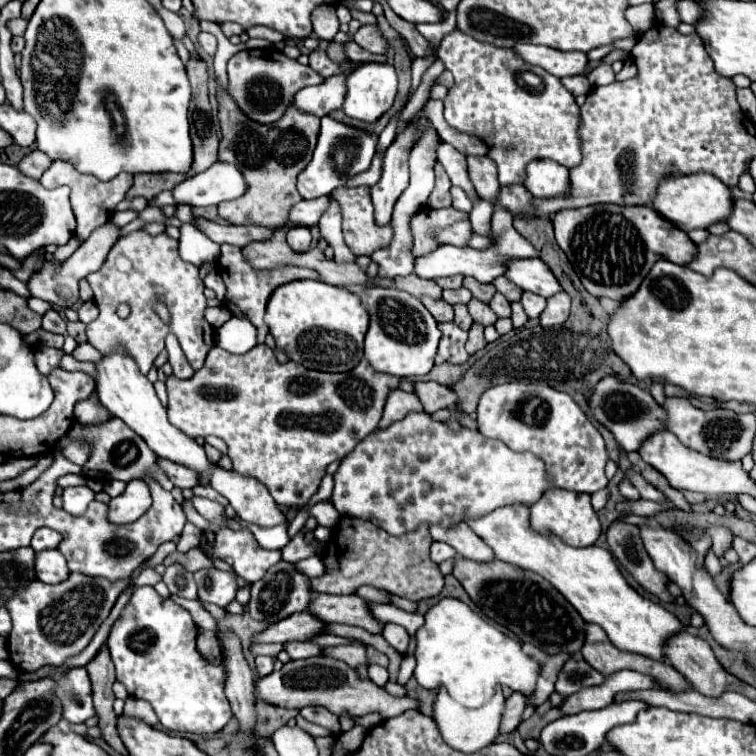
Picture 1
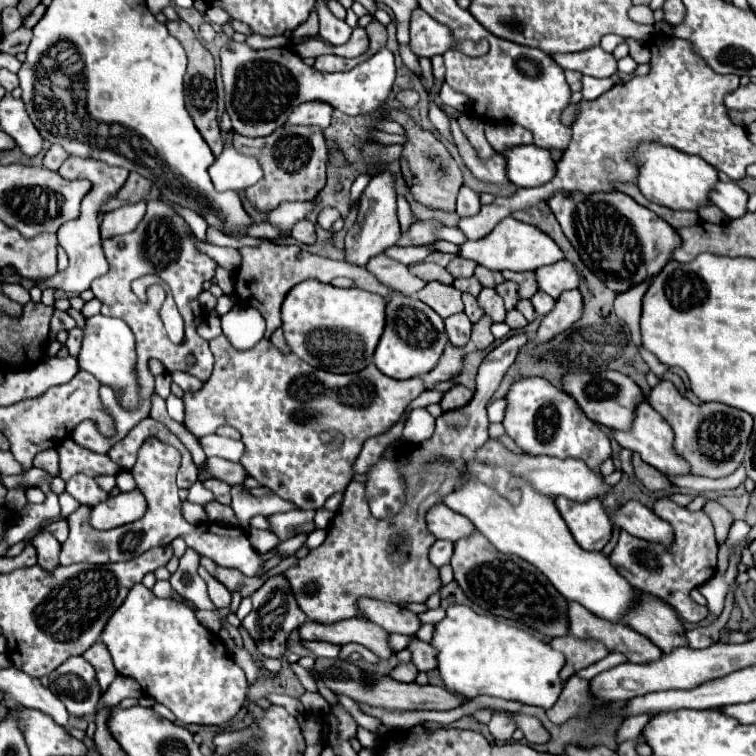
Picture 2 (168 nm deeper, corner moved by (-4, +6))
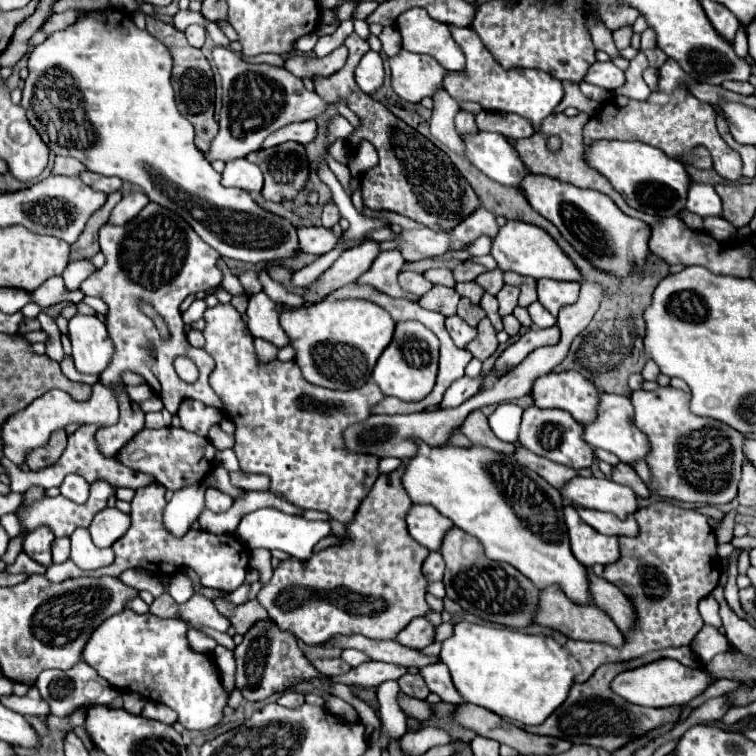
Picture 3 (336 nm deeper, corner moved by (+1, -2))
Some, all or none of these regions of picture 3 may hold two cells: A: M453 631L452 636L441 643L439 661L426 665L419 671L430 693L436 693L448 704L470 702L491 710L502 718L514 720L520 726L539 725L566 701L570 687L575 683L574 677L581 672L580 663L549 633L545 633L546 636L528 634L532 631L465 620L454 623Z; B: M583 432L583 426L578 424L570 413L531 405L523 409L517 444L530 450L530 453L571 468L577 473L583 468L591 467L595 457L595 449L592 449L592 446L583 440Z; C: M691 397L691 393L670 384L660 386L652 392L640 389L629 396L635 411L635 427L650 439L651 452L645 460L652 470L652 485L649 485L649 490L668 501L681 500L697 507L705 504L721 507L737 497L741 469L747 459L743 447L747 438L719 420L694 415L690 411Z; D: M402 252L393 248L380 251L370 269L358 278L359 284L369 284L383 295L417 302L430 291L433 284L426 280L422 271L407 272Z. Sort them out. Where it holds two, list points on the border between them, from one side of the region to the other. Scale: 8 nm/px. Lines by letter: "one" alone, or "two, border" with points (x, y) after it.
A: two, border (439, 661), (447, 668), (453, 687), (465, 701)
B: one
C: one
D: two, border (405, 269), (396, 277), (398, 284), (404, 291), (418, 297)

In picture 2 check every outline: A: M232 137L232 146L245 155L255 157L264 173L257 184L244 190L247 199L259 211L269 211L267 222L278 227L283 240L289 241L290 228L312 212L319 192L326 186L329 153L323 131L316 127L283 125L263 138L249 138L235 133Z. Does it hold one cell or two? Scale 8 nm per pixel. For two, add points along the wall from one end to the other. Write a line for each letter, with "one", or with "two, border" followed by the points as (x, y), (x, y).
A: two, border (315, 202), (313, 200), (282, 202), (269, 211)

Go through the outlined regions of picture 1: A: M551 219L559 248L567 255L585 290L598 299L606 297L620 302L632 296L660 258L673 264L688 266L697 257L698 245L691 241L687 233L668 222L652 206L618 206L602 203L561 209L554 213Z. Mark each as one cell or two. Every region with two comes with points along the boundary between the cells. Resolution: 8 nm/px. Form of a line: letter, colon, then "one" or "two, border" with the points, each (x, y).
A: one

